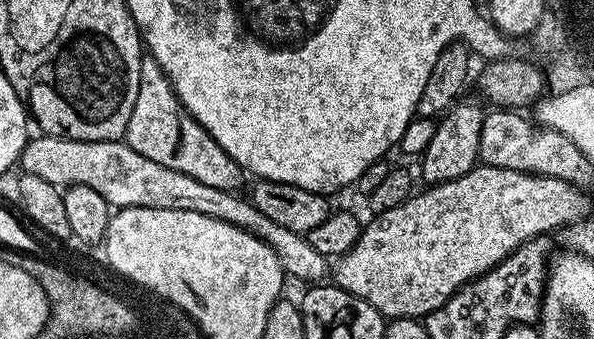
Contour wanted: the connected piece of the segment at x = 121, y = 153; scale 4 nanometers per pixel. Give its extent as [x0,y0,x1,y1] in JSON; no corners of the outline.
[19,134,326,284]

